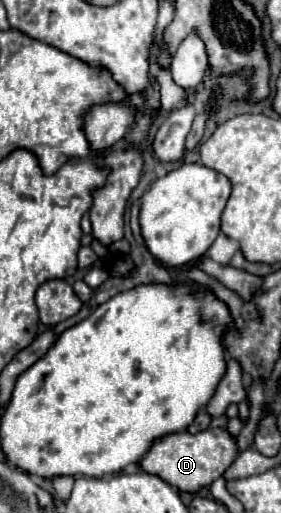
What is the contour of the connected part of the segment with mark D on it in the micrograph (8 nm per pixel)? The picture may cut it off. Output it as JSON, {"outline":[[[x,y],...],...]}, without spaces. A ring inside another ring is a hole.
{"outline":[[[209,428],[199,434],[175,432],[165,438],[159,438],[151,450],[143,456],[141,466],[145,472],[159,476],[171,486],[177,486],[183,492],[195,494],[201,486],[209,486],[217,480],[239,456],[235,438],[227,432],[227,428]]]}

